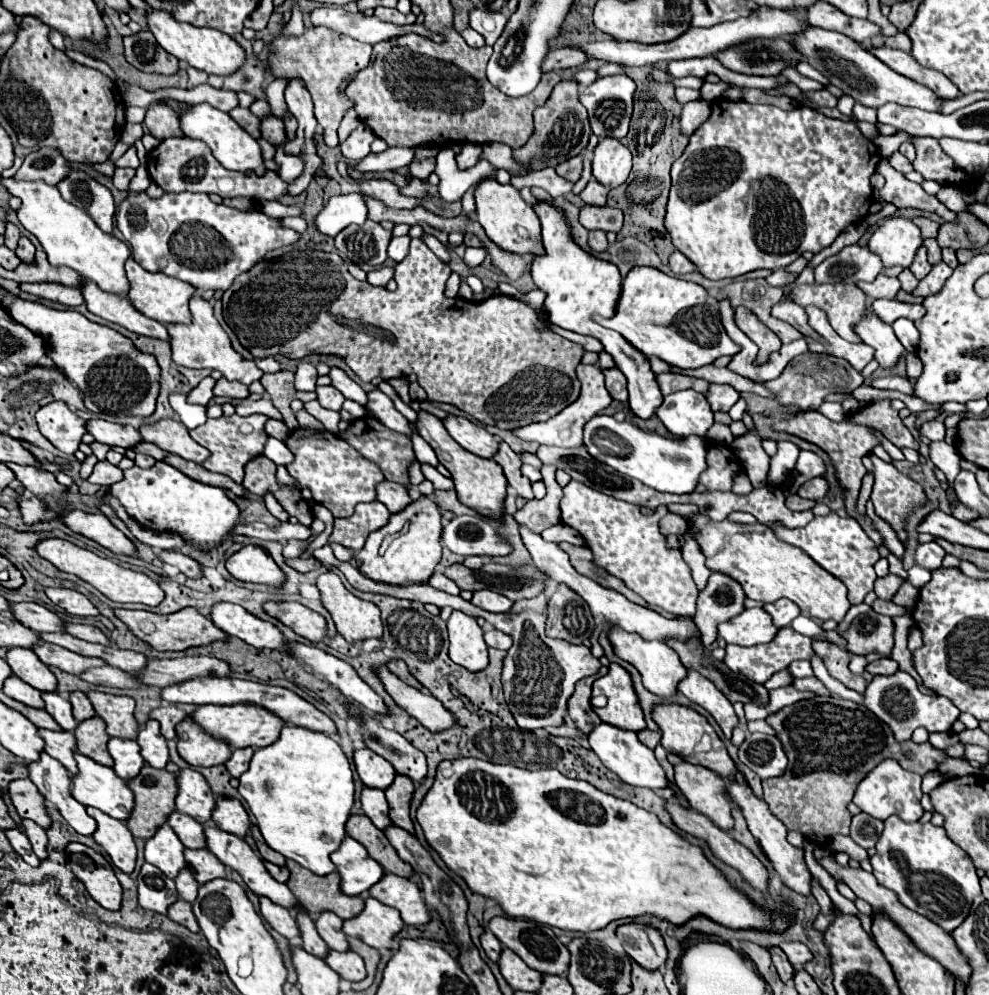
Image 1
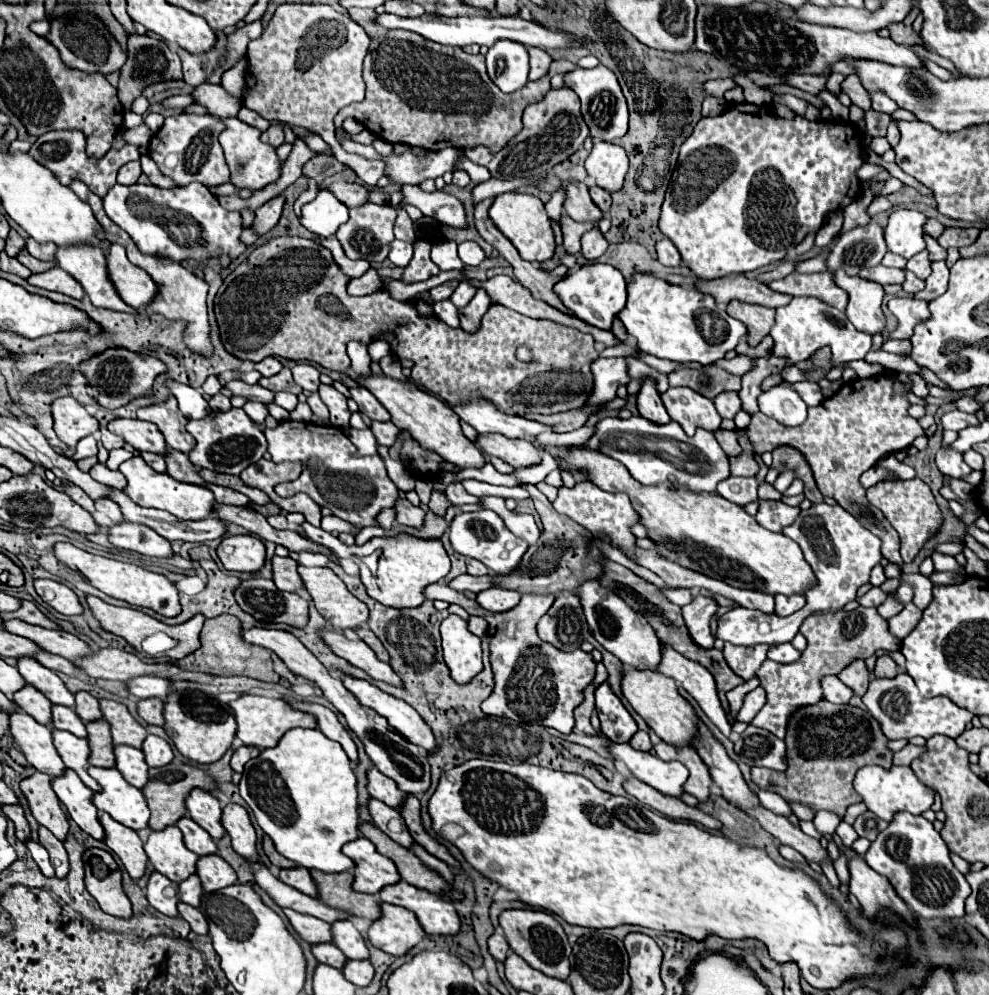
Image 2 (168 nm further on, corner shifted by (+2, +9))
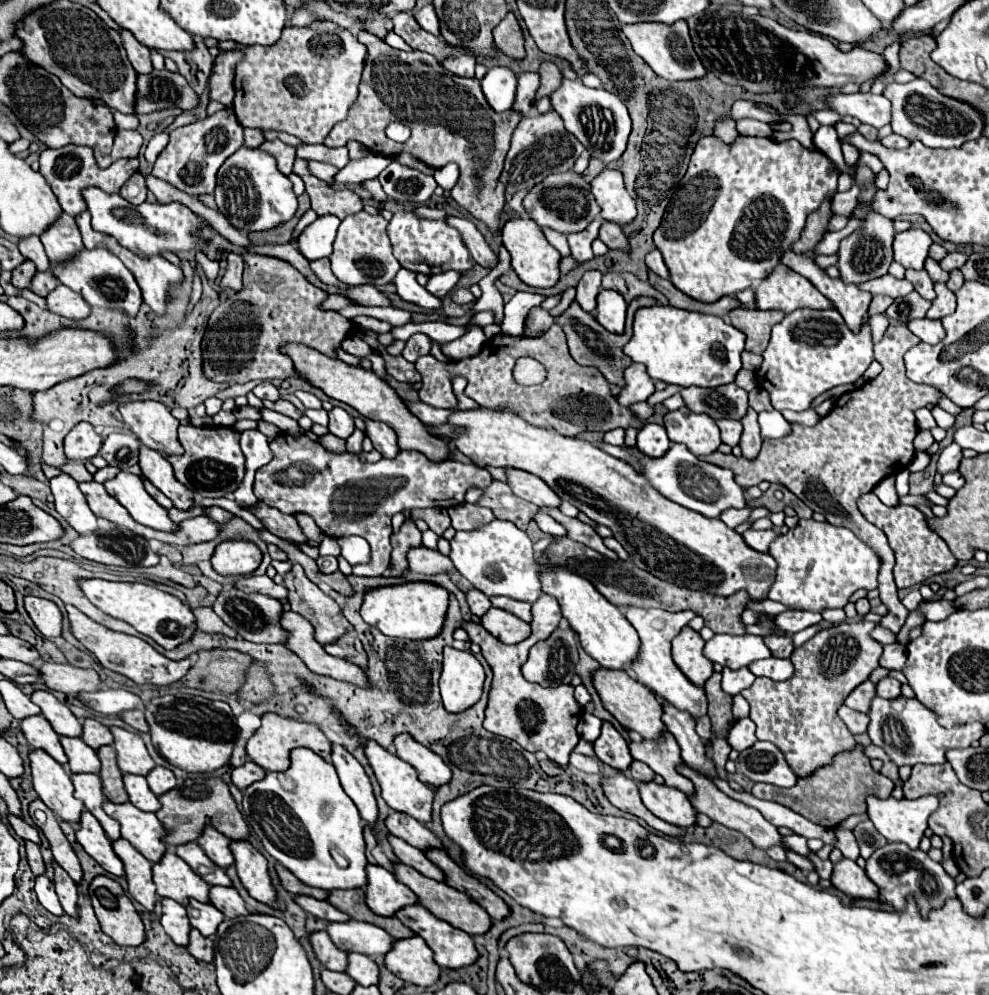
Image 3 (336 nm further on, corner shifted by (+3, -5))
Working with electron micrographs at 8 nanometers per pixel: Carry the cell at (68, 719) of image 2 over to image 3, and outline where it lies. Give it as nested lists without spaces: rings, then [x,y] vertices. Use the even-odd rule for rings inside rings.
[[[60,736],[60,744],[68,756],[68,768],[72,772],[94,772],[94,774],[98,774],[100,760],[96,756],[96,750],[90,748],[82,738]]]

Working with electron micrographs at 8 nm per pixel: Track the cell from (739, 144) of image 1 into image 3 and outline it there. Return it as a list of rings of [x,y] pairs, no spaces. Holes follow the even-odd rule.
[[[714,134],[698,140],[680,188],[654,232],[654,244],[664,256],[674,286],[690,298],[714,302],[724,294],[736,294],[766,280],[780,264],[784,252],[800,238],[808,214],[816,212],[828,196],[832,198],[838,192],[838,176],[840,172],[824,152],[804,148],[798,140],[776,142],[742,134],[732,144],[722,142]]]

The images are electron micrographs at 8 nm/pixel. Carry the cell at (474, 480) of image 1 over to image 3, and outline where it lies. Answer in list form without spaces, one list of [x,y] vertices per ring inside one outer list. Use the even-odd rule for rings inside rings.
[[[290,344],[290,346],[284,346],[284,350],[286,350],[286,354],[290,354],[294,368],[298,368],[300,376],[306,378],[310,384],[322,388],[330,398],[336,398],[336,400],[356,408],[364,418],[386,422],[396,432],[398,446],[402,450],[418,450],[432,462],[444,462],[450,458],[450,442],[446,438],[430,434],[428,426],[420,418],[410,414],[410,408],[396,394],[396,390],[392,386],[388,386],[388,382],[378,378],[372,370],[364,370],[360,366],[348,366],[342,360],[326,358],[322,352],[302,346],[302,344]]]

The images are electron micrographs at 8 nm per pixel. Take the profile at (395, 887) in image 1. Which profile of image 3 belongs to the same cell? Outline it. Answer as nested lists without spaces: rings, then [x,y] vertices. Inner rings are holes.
[[[420,904],[404,906],[394,914],[404,926],[422,936],[426,944],[434,952],[434,960],[438,966],[446,968],[462,968],[472,964],[478,958],[472,936],[454,928],[452,924],[434,918]]]

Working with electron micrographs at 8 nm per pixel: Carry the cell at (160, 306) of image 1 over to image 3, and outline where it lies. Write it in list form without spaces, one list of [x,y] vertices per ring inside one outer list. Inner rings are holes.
[[[106,248],[84,250],[82,254],[78,254],[72,260],[72,264],[56,266],[52,270],[62,284],[66,284],[74,292],[78,292],[90,306],[108,308],[108,310],[122,310],[128,316],[136,316],[142,306],[142,292],[140,292],[136,278],[124,266],[124,262],[118,256],[114,256],[112,252],[108,252]]]

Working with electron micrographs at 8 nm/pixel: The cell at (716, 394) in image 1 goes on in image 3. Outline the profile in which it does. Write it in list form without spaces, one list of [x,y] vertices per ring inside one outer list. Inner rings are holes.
[[[722,418],[718,420],[718,428],[722,432],[722,442],[726,442],[728,446],[736,446],[740,442],[740,434],[742,434],[742,424],[738,420],[732,418]]]

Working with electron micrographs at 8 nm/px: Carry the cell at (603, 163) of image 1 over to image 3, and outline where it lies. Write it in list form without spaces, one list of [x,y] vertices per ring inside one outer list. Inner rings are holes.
[[[604,168],[592,180],[592,194],[600,206],[600,216],[616,224],[628,224],[636,216],[636,206],[624,188],[622,172]]]

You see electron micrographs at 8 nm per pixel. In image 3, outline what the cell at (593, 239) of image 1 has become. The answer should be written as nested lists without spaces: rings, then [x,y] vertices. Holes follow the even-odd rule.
[[[588,270],[588,272],[584,272],[582,280],[580,280],[578,286],[576,286],[576,300],[578,300],[578,304],[580,304],[586,312],[592,312],[592,314],[594,314],[596,294],[598,294],[598,290],[600,290],[600,278],[602,278],[602,272],[598,272],[598,270]]]

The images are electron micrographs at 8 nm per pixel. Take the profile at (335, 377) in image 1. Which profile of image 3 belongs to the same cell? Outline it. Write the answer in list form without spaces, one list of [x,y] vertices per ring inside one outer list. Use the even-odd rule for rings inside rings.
[[[364,418],[366,424],[366,436],[372,440],[374,448],[386,456],[386,458],[394,458],[394,454],[398,454],[398,444],[396,444],[396,432],[384,424],[384,422],[374,422],[370,418]]]

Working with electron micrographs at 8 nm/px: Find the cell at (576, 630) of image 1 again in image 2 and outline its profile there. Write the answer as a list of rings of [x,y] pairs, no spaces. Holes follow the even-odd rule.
[[[559,594],[549,612],[539,620],[537,634],[543,642],[563,652],[579,648],[589,634],[579,598],[575,594]]]

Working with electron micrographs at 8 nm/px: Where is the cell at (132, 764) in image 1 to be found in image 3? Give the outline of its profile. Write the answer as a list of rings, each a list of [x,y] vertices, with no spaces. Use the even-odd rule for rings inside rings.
[[[124,774],[122,776],[122,782],[124,782],[124,788],[128,792],[128,798],[130,802],[144,810],[144,812],[156,812],[160,808],[160,802],[156,798],[156,794],[150,790],[148,782],[144,776],[138,776],[138,774]]]

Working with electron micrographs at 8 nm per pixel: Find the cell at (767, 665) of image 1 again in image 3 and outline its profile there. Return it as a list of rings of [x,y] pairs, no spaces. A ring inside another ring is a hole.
[[[724,668],[722,670],[722,690],[730,696],[734,694],[740,694],[744,688],[750,688],[752,682],[756,680],[756,676],[746,670],[746,668],[738,668],[738,670],[732,670],[732,668]]]

